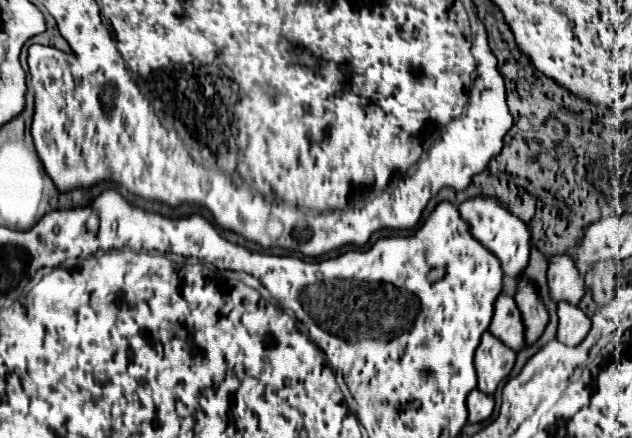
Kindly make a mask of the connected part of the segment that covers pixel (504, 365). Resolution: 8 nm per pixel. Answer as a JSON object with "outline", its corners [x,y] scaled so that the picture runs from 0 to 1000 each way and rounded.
{"outline":[[[769,756],[750,811],[756,888],[769,902],[778,902],[788,874],[807,856],[813,824],[816,824],[816,806]]]}

